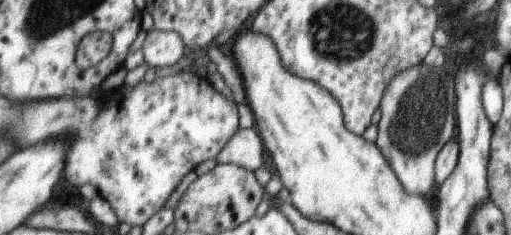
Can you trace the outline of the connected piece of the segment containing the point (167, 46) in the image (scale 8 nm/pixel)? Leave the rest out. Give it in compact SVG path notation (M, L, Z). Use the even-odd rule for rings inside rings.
M152 28L141 48L147 67L157 67L159 70L176 64L184 56L182 39L174 30L160 31Z

